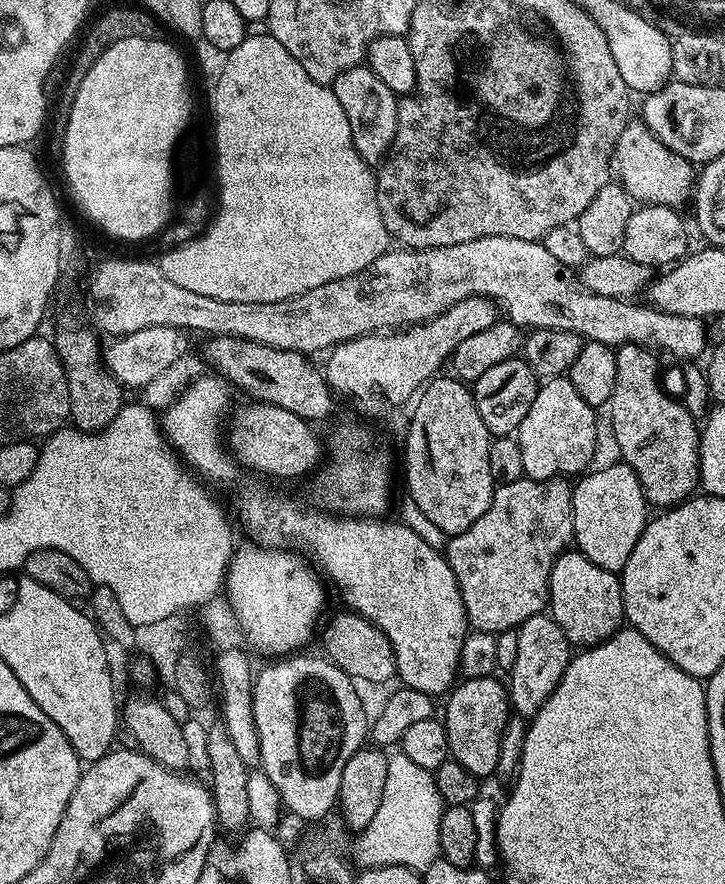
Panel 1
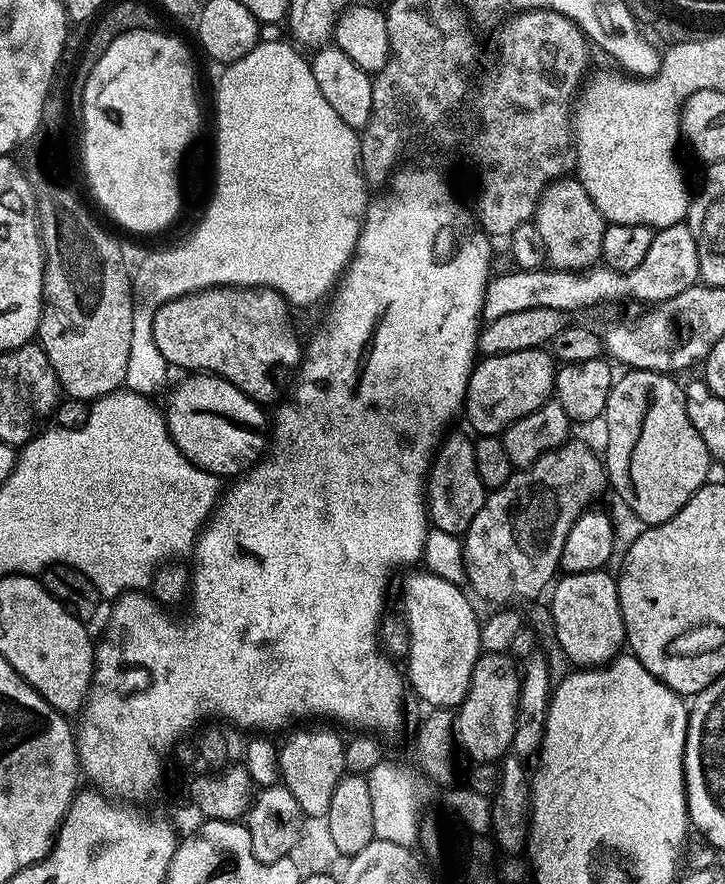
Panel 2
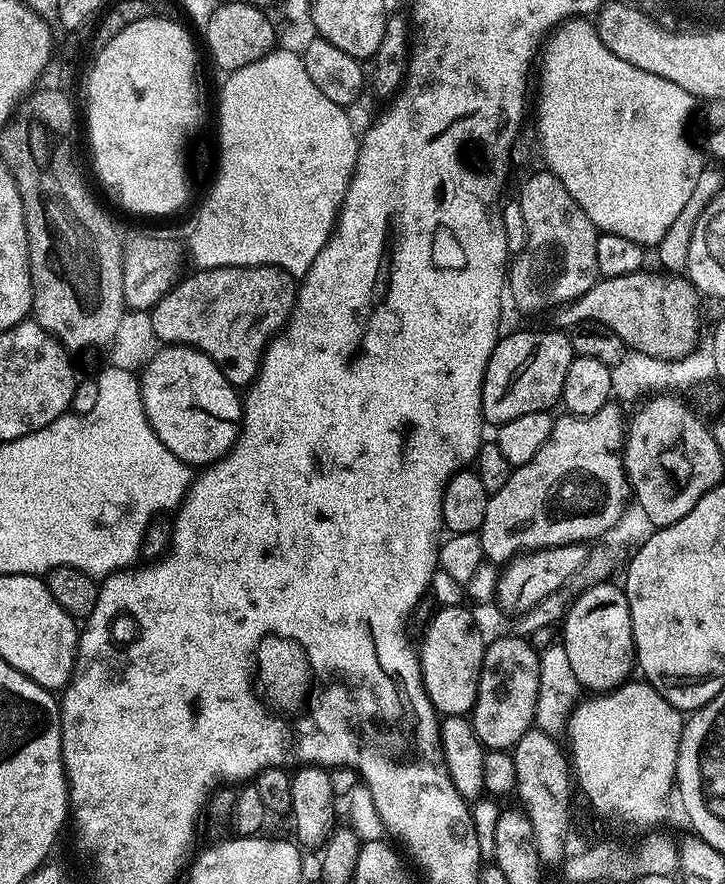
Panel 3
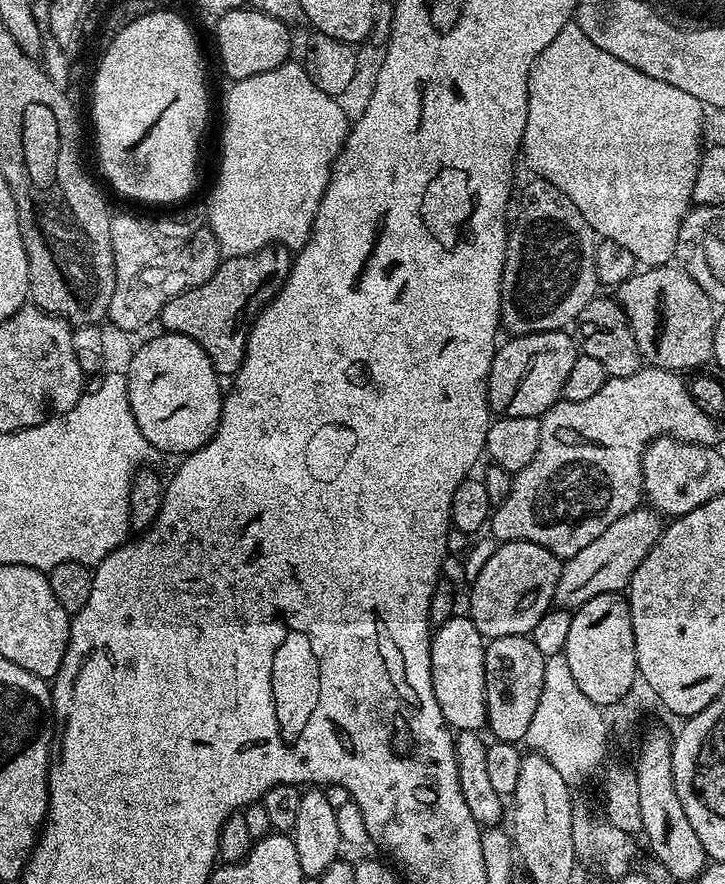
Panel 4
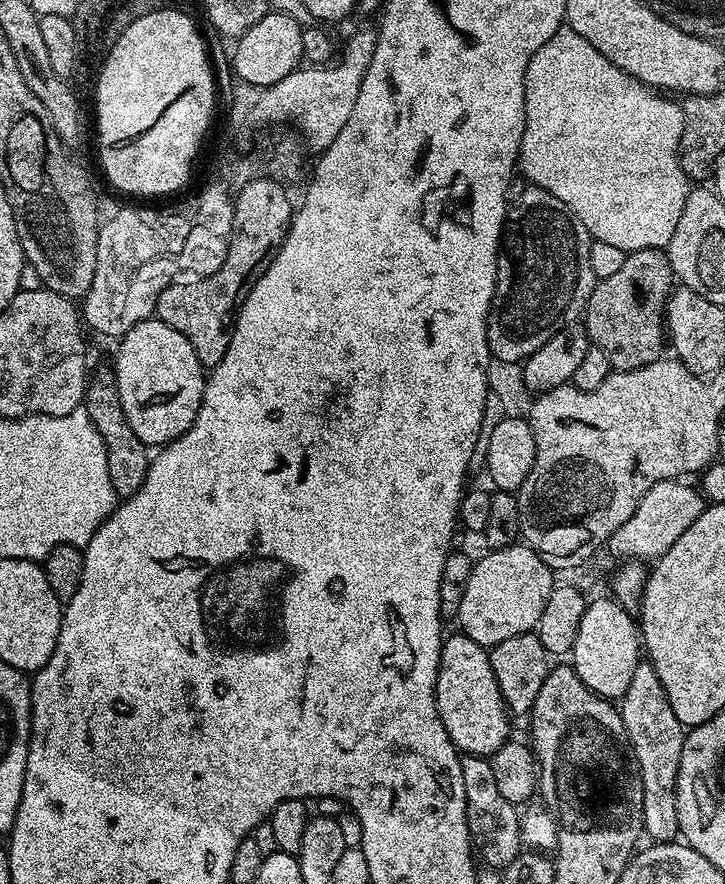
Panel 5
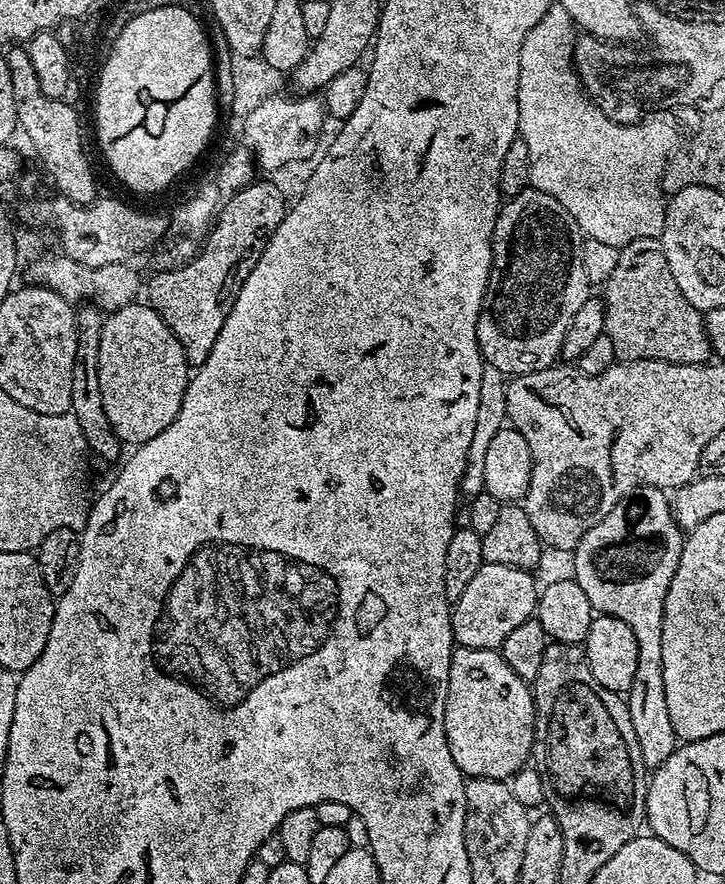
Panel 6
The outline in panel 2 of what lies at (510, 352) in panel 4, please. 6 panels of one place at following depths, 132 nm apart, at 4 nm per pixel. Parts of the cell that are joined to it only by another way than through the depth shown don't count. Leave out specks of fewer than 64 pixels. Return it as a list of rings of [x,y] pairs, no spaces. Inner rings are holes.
[[[544,348],[514,350],[510,354],[484,356],[468,376],[468,392],[464,396],[463,411],[468,412],[468,424],[476,431],[475,435],[477,437],[500,436],[515,420],[538,410],[538,406],[542,406],[553,395],[557,367],[557,361],[551,351]]]

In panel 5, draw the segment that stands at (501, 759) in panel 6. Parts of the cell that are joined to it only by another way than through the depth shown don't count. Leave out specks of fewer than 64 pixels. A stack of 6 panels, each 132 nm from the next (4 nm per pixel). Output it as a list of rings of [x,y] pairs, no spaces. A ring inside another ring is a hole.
[[[455,634],[440,645],[440,669],[436,675],[436,712],[450,734],[452,745],[469,756],[490,758],[510,739],[510,713],[498,690],[490,658],[481,644],[463,634]]]

